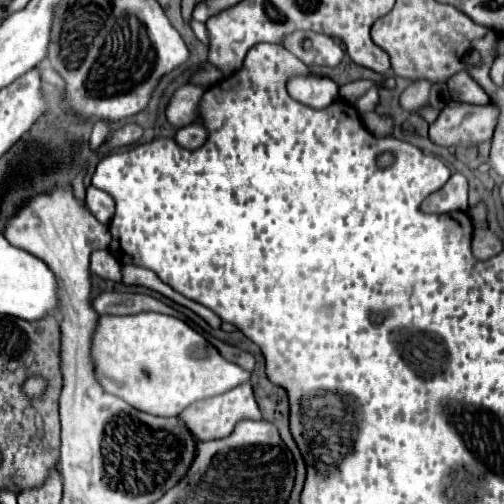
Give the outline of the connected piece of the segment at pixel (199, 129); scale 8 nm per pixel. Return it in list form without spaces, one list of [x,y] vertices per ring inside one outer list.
[[[194,122],[194,124],[190,124],[190,126],[184,126],[184,128],[180,128],[178,134],[176,134],[176,142],[178,142],[180,146],[188,148],[188,150],[200,148],[200,146],[206,142],[206,138],[208,138],[208,132],[206,132],[206,128],[204,128],[202,122]]]

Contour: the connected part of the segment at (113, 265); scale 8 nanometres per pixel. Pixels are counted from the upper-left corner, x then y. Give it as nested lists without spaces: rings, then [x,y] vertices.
[[[94,250],[90,256],[90,270],[96,272],[104,280],[122,280],[122,266],[116,262],[116,258],[106,250]]]

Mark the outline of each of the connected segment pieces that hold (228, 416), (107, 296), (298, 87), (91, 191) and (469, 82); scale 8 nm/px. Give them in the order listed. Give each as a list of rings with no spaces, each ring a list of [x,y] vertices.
[[[250,382],[246,384],[240,384],[220,396],[214,396],[214,398],[208,398],[208,400],[202,400],[202,402],[196,402],[192,404],[190,408],[186,408],[180,418],[186,422],[186,426],[192,430],[192,434],[196,436],[196,440],[214,440],[214,438],[226,438],[232,434],[234,426],[240,422],[240,420],[260,420],[262,414],[260,414],[260,408],[254,400],[254,394],[252,394],[252,386]]]
[[[102,292],[100,296],[94,298],[92,306],[98,314],[138,314],[146,310],[156,310],[162,314],[178,316],[176,310],[172,310],[170,306],[166,306],[156,298],[146,294],[130,294],[130,292]]]
[[[292,76],[286,84],[288,94],[310,106],[310,108],[328,108],[338,98],[338,88],[330,78],[316,76]]]
[[[88,186],[86,206],[88,206],[88,210],[90,210],[102,224],[108,224],[110,218],[114,216],[114,200],[110,198],[108,192],[98,190],[96,186]]]
[[[458,72],[458,74],[450,76],[448,88],[450,88],[452,100],[456,100],[456,102],[468,102],[468,104],[478,104],[478,106],[486,106],[490,102],[490,98],[482,90],[482,86],[478,82],[474,82],[466,72]]]

